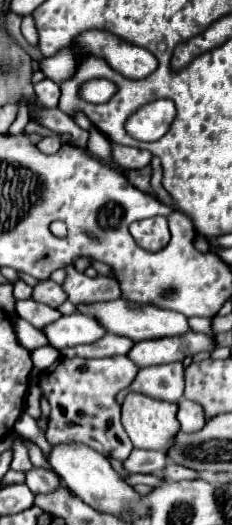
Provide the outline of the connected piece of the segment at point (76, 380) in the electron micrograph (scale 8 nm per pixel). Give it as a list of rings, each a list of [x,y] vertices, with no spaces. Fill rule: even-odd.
[[[127,356],[113,358],[59,358],[39,376],[39,386],[51,404],[47,442],[55,444],[85,444],[107,458],[125,462],[133,450],[121,426],[121,406],[117,394],[131,386],[139,368]]]

